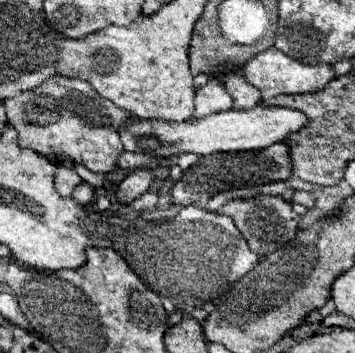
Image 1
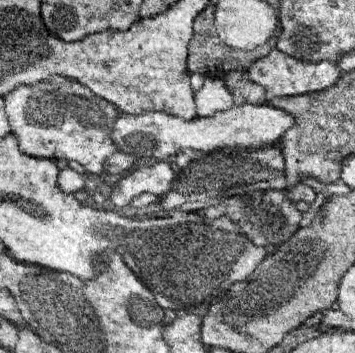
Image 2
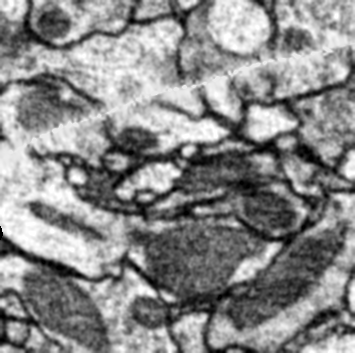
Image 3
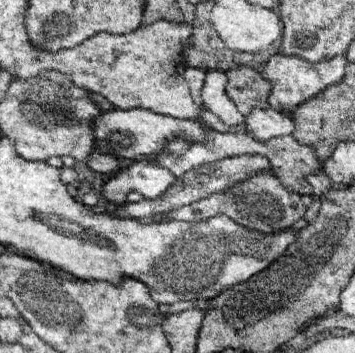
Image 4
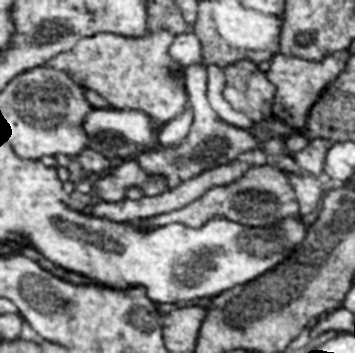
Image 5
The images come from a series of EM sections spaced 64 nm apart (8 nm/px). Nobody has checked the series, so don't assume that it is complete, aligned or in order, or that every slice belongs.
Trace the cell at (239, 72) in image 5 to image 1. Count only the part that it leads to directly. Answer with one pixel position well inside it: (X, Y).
(246, 97)

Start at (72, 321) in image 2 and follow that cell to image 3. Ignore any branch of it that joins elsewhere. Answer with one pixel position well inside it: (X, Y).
(122, 324)

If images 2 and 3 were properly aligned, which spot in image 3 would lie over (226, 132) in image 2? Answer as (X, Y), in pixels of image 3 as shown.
(233, 130)

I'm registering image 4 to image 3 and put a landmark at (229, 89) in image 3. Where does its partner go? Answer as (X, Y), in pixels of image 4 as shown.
(223, 93)

